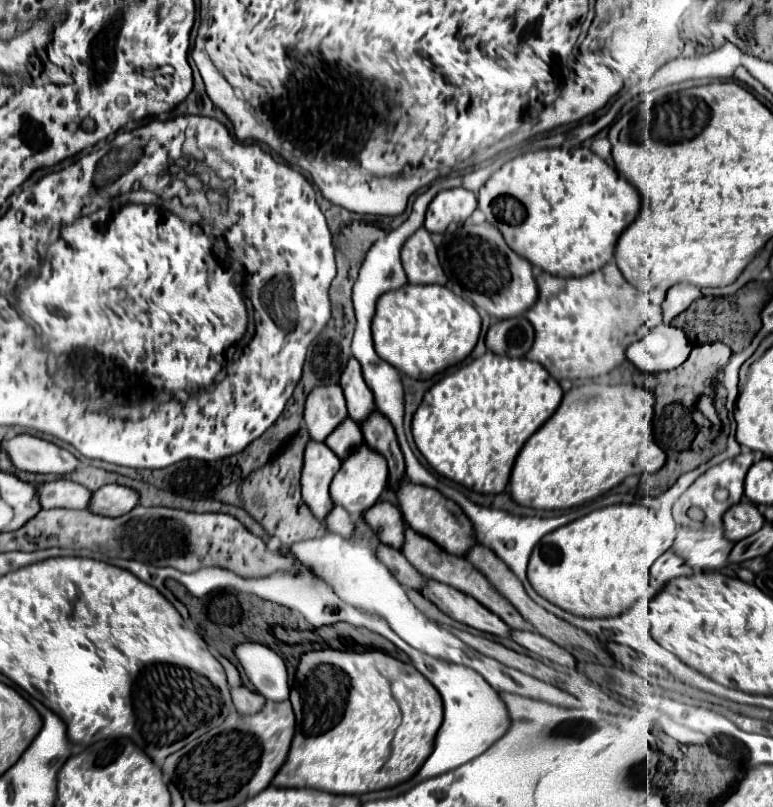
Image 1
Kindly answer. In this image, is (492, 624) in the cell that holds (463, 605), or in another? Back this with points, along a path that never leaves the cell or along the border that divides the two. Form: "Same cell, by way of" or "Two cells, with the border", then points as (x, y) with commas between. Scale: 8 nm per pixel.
Same cell, by way of (487, 626)

